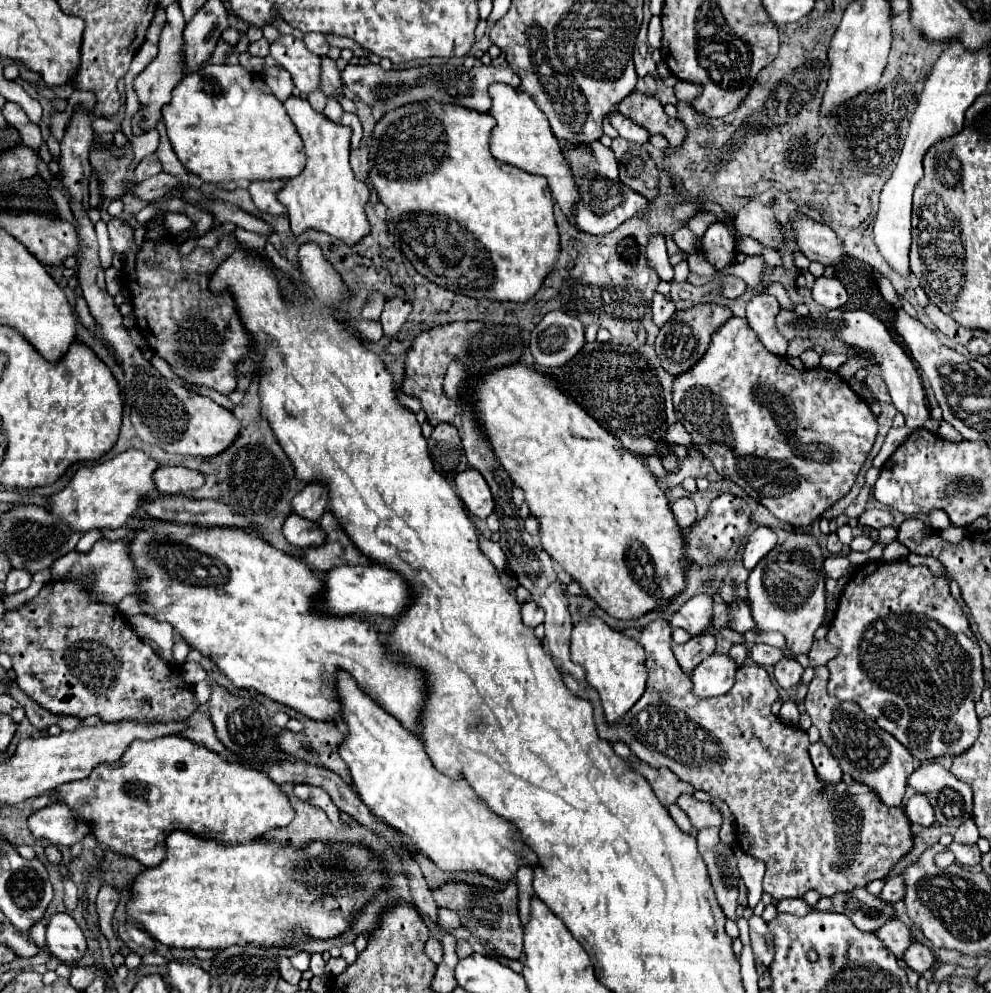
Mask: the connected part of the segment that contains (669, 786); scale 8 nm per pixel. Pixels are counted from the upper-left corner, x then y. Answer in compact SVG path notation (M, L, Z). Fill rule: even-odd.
M641 764L641 766L637 766L637 772L643 774L643 776L647 776L647 780L651 782L651 788L653 788L655 796L665 806L667 804L675 804L681 794L693 794L695 792L693 786L689 786L687 782L683 782L681 778L677 778L671 770L651 768L649 764Z

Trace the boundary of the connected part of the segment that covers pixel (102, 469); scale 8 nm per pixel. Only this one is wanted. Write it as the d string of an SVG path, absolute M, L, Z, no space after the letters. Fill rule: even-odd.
M129 448L103 464L83 466L77 470L65 490L49 498L49 512L57 518L67 520L67 524L75 532L89 532L93 528L121 528L135 514L139 502L147 502L159 496L159 490L153 482L153 472L157 468L159 464L137 448Z

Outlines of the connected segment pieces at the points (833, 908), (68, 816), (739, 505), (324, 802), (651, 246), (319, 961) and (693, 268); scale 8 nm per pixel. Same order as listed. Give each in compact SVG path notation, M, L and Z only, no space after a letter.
M865 888L851 892L841 892L831 898L821 898L815 906L821 912L841 912L853 920L853 924L863 932L875 932L885 922L895 918L895 906L869 894Z
M53 802L31 814L27 820L29 830L35 838L47 838L55 846L71 846L89 834L89 824L77 818L63 802Z
M721 494L711 502L711 512L685 534L685 556L699 566L713 566L717 562L733 560L737 556L737 548L745 538L751 522L751 510L743 498L733 494Z
M297 784L297 786L295 786L295 794L297 794L301 800L305 800L305 802L317 806L317 808L327 810L327 812L329 812L327 816L333 816L333 820L339 816L337 806L331 802L329 794L327 794L323 788L319 788L319 786L309 786L309 784Z
M649 234L645 256L647 256L649 266L653 266L653 270L657 270L661 280L667 280L667 282L673 280L673 266L669 264L665 238L661 234Z
M313 953L310 955L310 964L309 969L316 976L322 976L324 974L324 969L326 966L326 962L322 958L322 954Z
M703 252L690 254L688 257L689 270L698 276L711 276L715 272L715 268L707 262Z

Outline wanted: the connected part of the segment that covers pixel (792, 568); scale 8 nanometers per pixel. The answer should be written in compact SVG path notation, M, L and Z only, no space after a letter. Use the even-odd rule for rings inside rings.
M809 532L791 534L783 544L773 548L749 574L747 590L751 614L759 630L781 632L793 652L809 652L815 630L823 624L825 604L825 570L823 550L817 538Z

